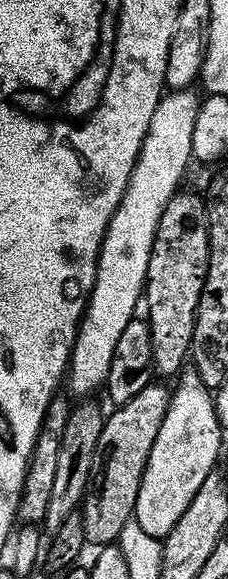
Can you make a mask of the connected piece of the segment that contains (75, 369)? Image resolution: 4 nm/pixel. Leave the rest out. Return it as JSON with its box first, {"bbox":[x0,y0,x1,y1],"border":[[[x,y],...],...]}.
{"bbox":[68,88,200,398],"border":[[[190,88],[167,91],[152,114],[152,122],[148,122],[148,134],[144,134],[138,161],[102,239],[96,282],[70,352],[68,384],[70,380],[70,388],[78,398],[93,397],[90,395],[105,385],[116,341],[128,322],[135,319],[138,304],[140,308],[146,287],[148,258],[152,254],[160,214],[164,214],[164,206],[168,206],[175,192],[179,191],[181,184],[178,183],[186,167],[192,164],[192,130],[196,127],[199,103],[200,96]]]}

